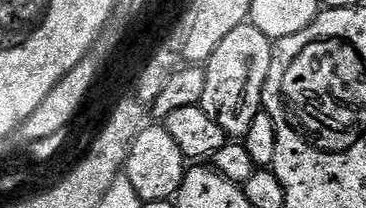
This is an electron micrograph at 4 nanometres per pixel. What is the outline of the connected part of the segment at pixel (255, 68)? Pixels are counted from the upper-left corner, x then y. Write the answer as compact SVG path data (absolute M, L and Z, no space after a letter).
M245 23L234 27L218 47L214 47L214 55L203 66L206 75L206 87L202 90L200 108L222 127L229 138L242 139L246 131L250 131L250 123L254 123L254 115L262 111L264 103L264 84L272 62L273 38L262 35L258 27Z

